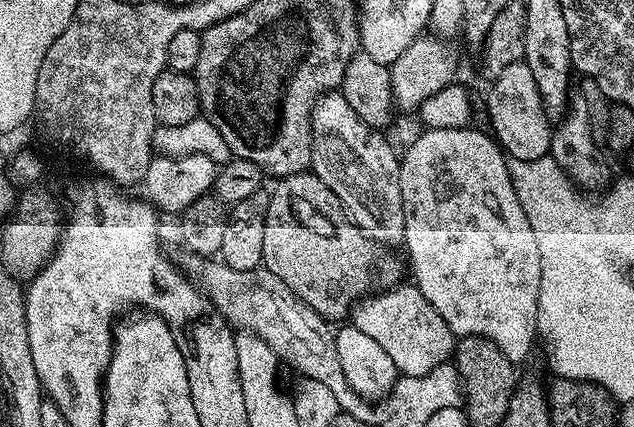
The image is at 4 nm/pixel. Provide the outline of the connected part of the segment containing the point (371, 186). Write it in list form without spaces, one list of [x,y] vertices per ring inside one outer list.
[[[341,91],[324,92],[310,111],[310,168],[340,198],[351,222],[379,246],[405,245],[404,202],[400,194],[400,156],[381,131],[370,128],[348,106]]]

